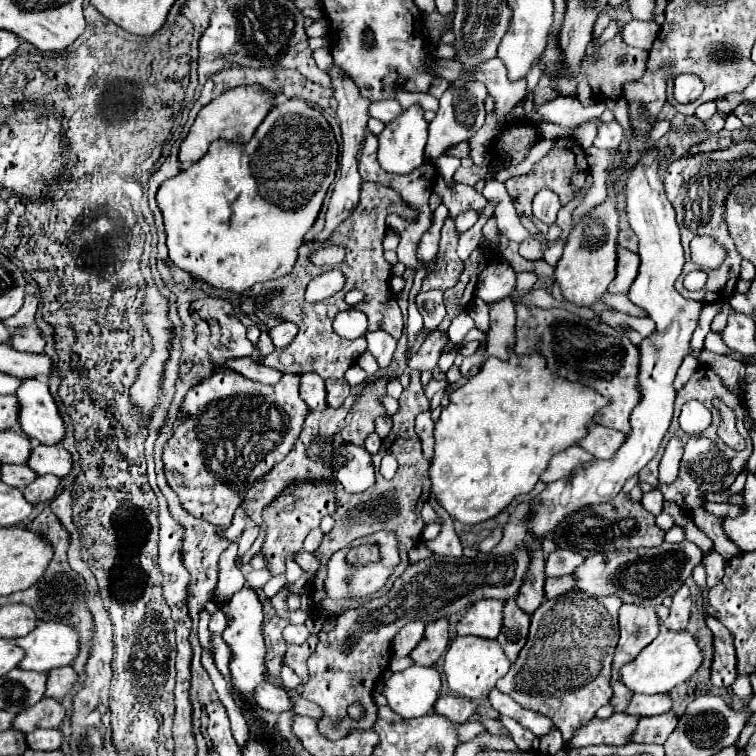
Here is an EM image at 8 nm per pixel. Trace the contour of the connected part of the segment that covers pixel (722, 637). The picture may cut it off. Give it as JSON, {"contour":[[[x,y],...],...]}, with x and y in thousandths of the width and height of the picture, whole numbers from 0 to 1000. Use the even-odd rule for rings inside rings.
{"contour":[[[935,816],[935,829],[943,835],[946,848],[940,902],[947,909],[966,909],[975,898],[975,869],[970,843],[946,816]]]}

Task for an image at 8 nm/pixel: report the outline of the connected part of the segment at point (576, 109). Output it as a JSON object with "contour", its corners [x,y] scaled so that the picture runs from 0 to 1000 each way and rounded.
{"contour":[[[742,126],[716,142],[716,152],[721,160],[734,163],[739,168],[763,168],[771,160],[792,155],[802,146],[802,139],[796,134],[787,134],[782,139],[772,142],[766,139],[766,134],[758,126]]]}

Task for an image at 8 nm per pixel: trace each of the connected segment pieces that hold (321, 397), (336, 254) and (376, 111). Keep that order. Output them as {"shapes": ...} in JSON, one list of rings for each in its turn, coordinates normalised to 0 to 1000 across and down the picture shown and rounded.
{"shapes":[[[[403,493],[398,496],[398,512],[396,520],[401,530],[409,536],[414,544],[430,544],[433,530],[430,530],[430,504],[419,499],[419,493]]],[[[430,324],[430,327],[422,327],[419,332],[414,332],[409,337],[409,345],[414,351],[419,351],[419,353],[427,353],[427,351],[443,353],[443,351],[448,351],[454,345],[454,340],[456,340],[456,335],[454,335],[454,329],[448,324]]],[[[501,134],[501,136],[491,136],[488,149],[491,155],[499,155],[507,163],[515,163],[515,160],[522,160],[525,152],[533,149],[533,142],[525,134]]]]}

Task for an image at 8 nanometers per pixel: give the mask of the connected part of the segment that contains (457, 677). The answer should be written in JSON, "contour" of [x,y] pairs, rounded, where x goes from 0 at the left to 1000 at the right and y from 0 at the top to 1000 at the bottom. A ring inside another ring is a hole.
{"contour":[[[628,840],[604,843],[591,858],[589,880],[586,880],[594,911],[607,922],[618,922],[618,925],[644,922],[647,914],[655,909],[655,903],[671,893],[673,882],[676,882],[673,872],[668,869],[668,861],[655,845],[642,845]]]}

